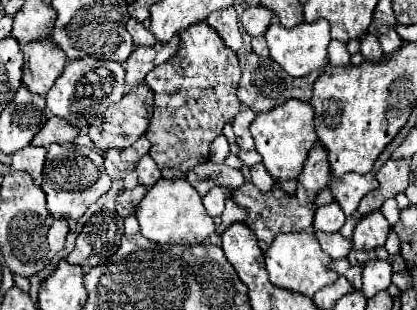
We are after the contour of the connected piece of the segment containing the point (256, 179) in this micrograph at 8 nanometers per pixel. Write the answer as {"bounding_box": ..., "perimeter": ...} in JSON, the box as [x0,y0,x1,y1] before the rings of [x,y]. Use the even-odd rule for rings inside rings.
{"bounding_box":[251,164,273,192],"perimeter":[[[257,164],[257,166],[251,168],[251,182],[253,182],[261,192],[271,190],[271,186],[273,186],[273,178],[271,178],[271,174],[267,174],[267,170],[265,170],[263,164]]]}

